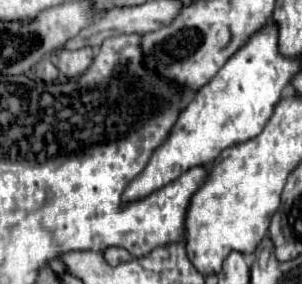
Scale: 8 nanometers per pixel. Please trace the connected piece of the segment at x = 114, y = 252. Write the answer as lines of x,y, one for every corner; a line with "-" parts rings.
109,247
103,255
105,255
105,261
107,261
111,267
117,267
119,263
133,259
133,257
129,255
129,251
125,251
125,249
121,249
121,247

